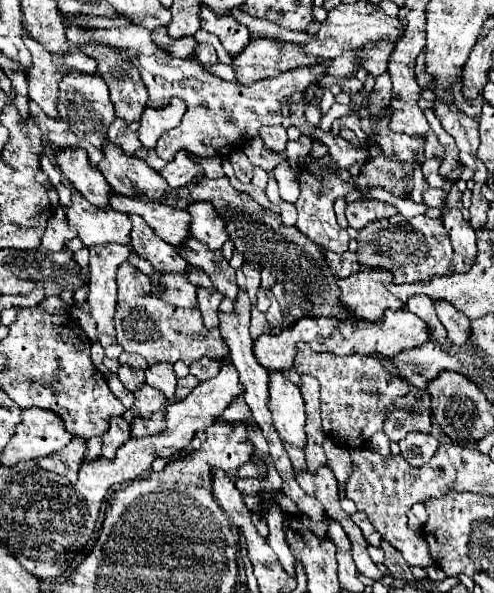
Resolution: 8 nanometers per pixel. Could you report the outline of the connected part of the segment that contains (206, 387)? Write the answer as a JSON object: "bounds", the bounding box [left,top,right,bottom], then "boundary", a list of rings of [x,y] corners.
{"bounds":[92,360,244,508],"boundary":[[[228,360],[226,364],[220,366],[218,376],[200,382],[184,400],[166,406],[166,430],[164,432],[146,436],[146,438],[130,438],[124,446],[118,448],[114,460],[106,460],[104,456],[92,458],[92,508],[100,508],[100,500],[104,500],[106,492],[114,484],[136,480],[150,470],[156,458],[172,458],[174,454],[184,450],[190,444],[192,436],[198,430],[206,430],[208,426],[212,426],[220,418],[222,410],[240,394],[244,394],[244,386],[238,380],[236,368],[232,368],[232,362]]]}

